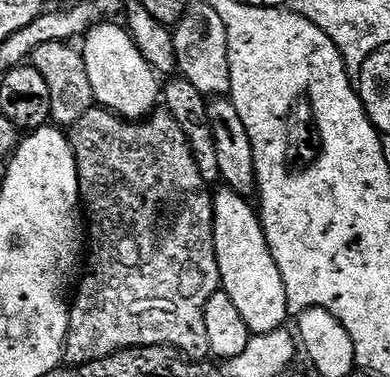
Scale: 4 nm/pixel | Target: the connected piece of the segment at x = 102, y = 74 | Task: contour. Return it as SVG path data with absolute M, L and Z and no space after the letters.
M120 23L93 25L92 30L84 34L82 52L86 75L90 75L92 99L99 108L108 109L125 121L139 121L157 108L162 97L162 85L155 69L139 53L127 28L116 24Z

